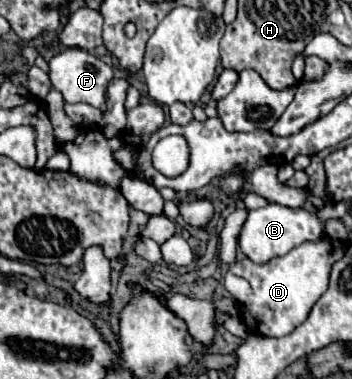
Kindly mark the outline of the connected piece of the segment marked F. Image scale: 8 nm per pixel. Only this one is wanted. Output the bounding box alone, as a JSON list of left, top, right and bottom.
[49,48,113,108]

